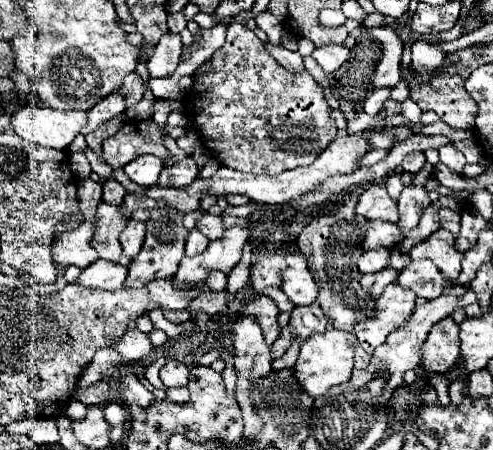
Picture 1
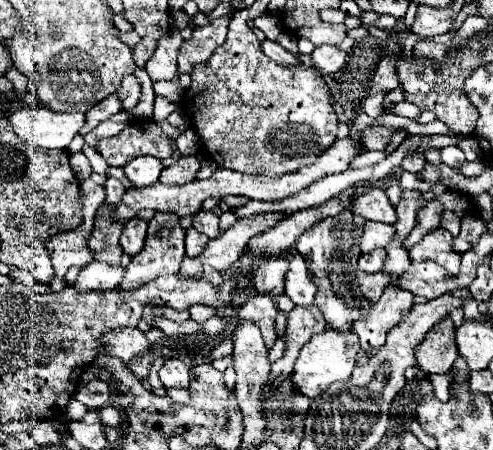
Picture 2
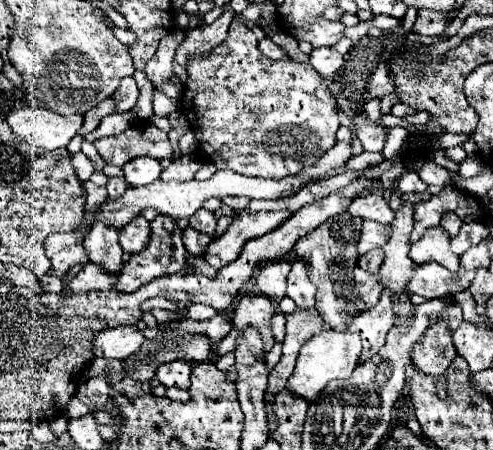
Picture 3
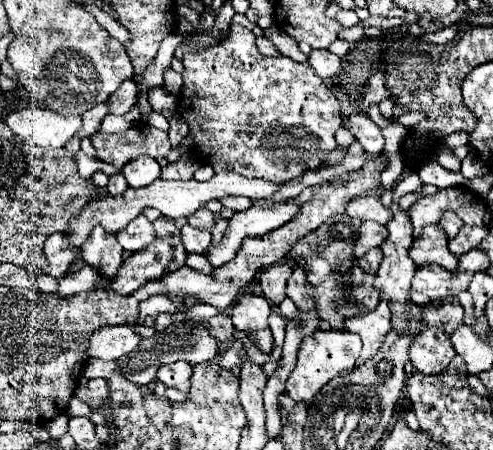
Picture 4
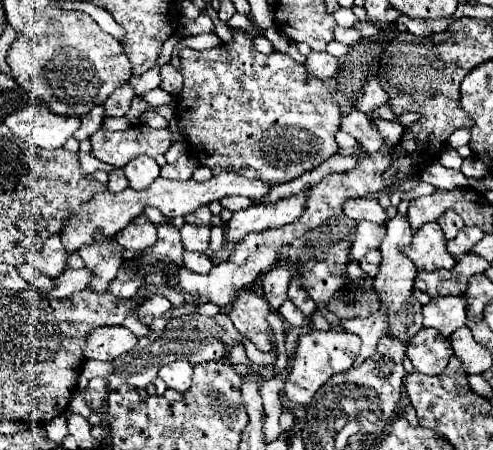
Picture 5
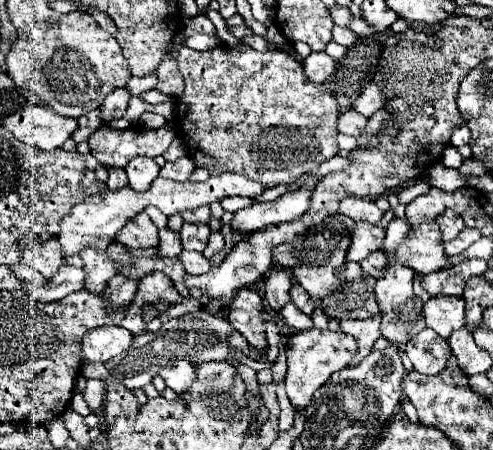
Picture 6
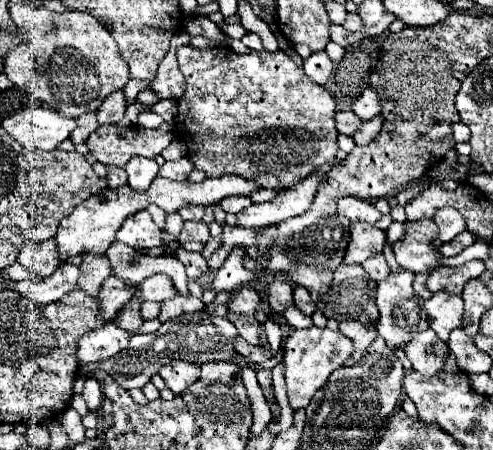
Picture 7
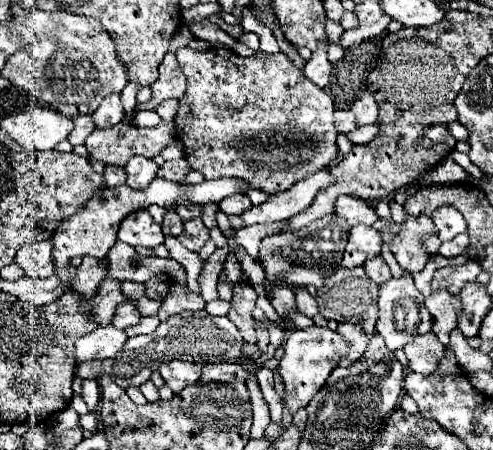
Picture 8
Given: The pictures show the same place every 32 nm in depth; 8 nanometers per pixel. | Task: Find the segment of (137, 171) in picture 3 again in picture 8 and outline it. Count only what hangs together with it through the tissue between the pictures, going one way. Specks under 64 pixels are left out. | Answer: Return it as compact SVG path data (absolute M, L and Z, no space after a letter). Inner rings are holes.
M132 156L124 168L128 174L126 184L134 190L146 188L156 178L156 172L158 172L158 164L144 156Z

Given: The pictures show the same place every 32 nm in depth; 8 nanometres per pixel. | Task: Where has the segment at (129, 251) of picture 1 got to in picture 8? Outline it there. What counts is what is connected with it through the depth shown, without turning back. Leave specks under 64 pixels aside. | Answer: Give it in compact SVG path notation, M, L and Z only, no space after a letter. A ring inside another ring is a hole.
M148 210L132 212L132 216L126 216L120 224L120 240L130 246L144 246L144 248L156 248L164 242L164 234L160 226L152 220Z

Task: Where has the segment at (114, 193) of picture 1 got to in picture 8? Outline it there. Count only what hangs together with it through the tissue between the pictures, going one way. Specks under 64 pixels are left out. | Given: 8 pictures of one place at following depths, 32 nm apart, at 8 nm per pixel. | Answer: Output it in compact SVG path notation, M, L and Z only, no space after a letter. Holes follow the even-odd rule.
M106 166L106 168L104 168L104 180L106 180L106 186L124 184L124 182L126 182L126 172L124 172L124 168Z

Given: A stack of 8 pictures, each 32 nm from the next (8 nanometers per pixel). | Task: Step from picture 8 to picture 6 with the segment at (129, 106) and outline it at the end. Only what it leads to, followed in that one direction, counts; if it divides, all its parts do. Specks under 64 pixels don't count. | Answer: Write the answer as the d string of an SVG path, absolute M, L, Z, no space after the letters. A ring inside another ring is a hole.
M150 74L146 78L130 78L126 84L126 90L130 92L130 96L138 96L146 90L152 90L156 86L156 74Z

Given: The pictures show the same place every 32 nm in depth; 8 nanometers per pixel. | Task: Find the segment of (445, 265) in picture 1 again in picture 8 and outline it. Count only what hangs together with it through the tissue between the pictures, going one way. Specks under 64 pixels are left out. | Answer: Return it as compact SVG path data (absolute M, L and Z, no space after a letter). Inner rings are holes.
M406 216L400 224L400 232L390 242L390 252L406 272L420 272L430 258L424 252L420 240L432 232L432 220L428 216Z

